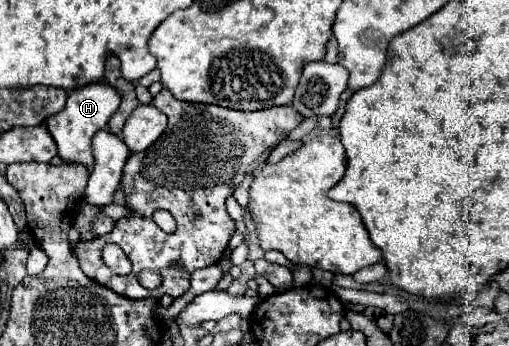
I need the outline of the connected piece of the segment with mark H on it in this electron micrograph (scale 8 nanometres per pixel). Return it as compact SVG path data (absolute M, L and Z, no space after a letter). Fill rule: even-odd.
M91 82L87 86L71 90L65 108L47 120L47 128L53 140L57 142L59 156L65 162L85 164L87 168L91 168L93 166L91 138L97 130L107 126L107 120L113 116L115 108L119 108L119 92L115 92L115 88L111 88L105 82Z

